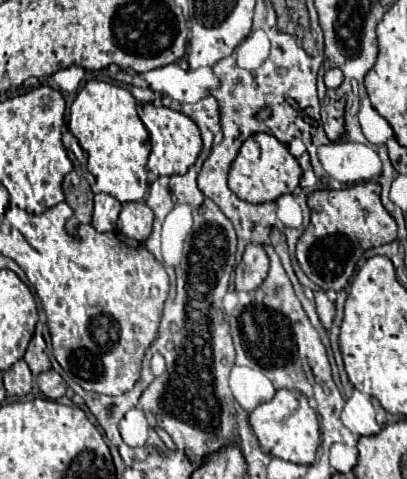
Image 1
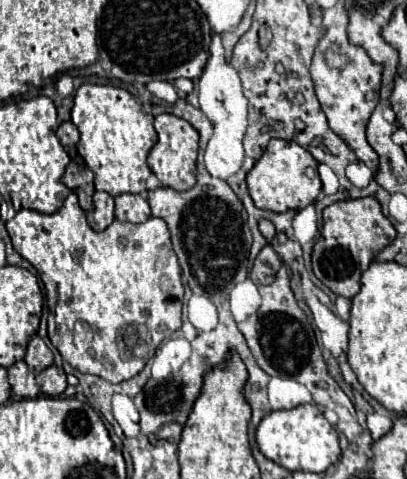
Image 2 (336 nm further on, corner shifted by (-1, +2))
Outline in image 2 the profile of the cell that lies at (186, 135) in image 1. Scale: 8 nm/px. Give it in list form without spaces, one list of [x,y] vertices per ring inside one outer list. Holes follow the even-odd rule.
[[[160,113],[154,117],[154,129],[158,133],[158,143],[152,147],[148,155],[148,165],[152,173],[160,179],[164,187],[186,191],[196,183],[196,155],[198,155],[198,131],[184,121],[182,117]]]

